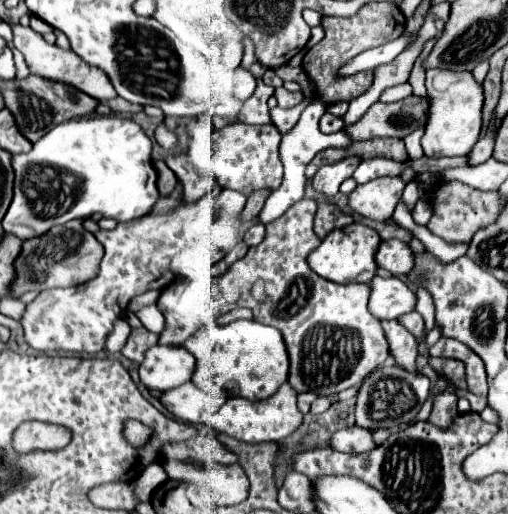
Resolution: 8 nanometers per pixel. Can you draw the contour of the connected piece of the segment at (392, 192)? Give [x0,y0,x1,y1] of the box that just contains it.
[350,176,406,222]

